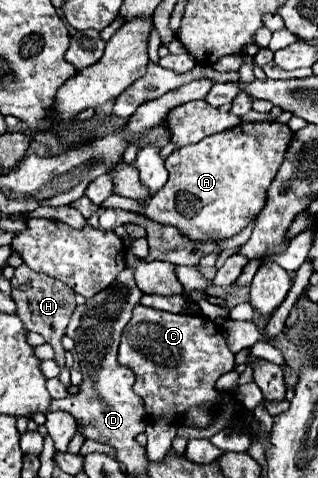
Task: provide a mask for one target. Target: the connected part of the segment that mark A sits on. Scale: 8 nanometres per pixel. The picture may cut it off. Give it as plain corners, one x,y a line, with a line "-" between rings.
241,122
239,126
213,134
197,144
181,146
167,158
169,178
151,200
139,204
111,194
101,208
141,212
159,224
179,228
191,240
225,240
241,232
265,206
267,188
283,164
293,132
279,122

